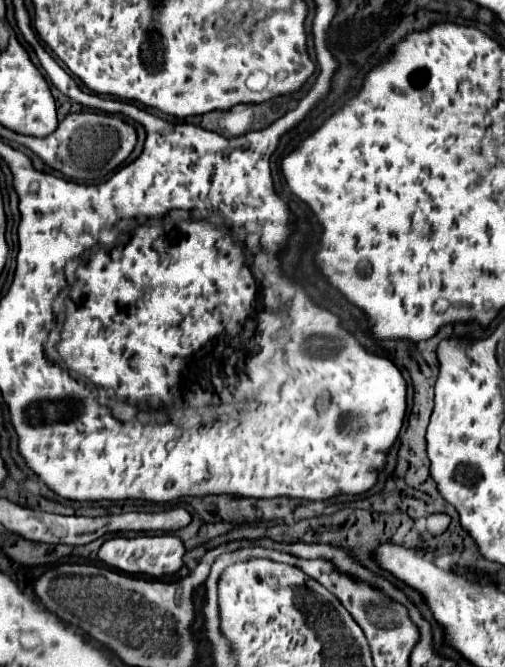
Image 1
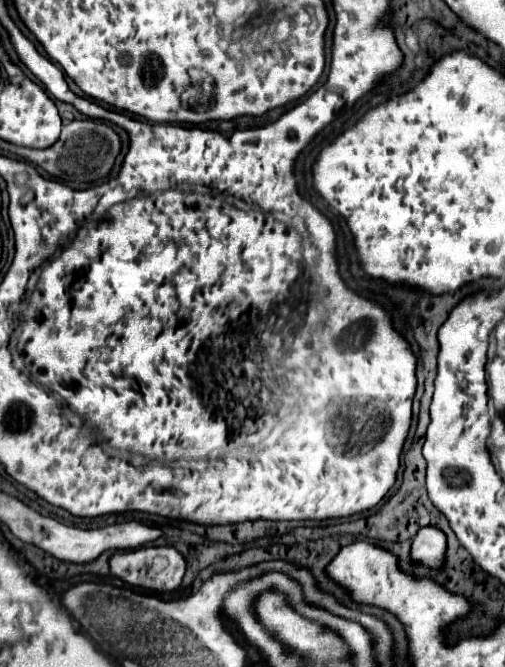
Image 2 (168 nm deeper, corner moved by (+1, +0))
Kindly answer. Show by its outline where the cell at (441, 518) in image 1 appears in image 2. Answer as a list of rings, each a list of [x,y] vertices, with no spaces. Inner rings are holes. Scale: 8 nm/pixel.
[[[422,527],[412,539],[410,559],[430,569],[444,569],[446,563],[446,535],[436,527]]]

